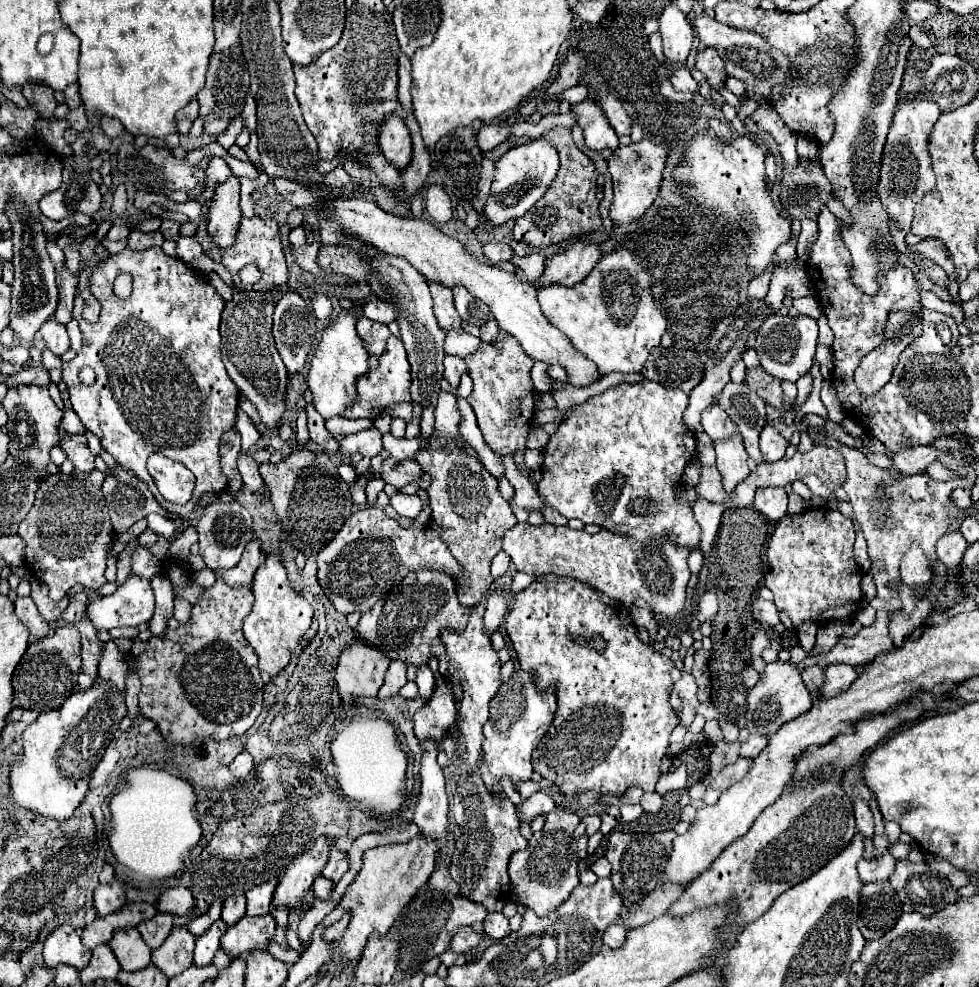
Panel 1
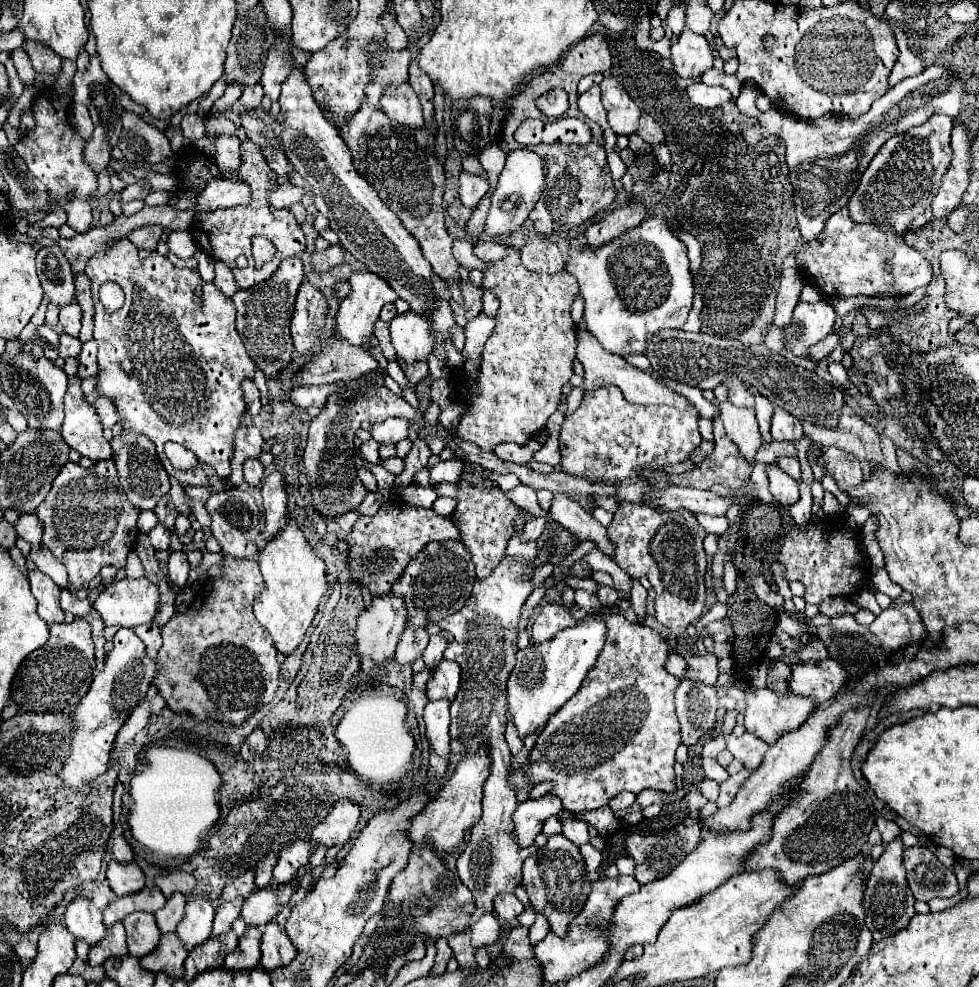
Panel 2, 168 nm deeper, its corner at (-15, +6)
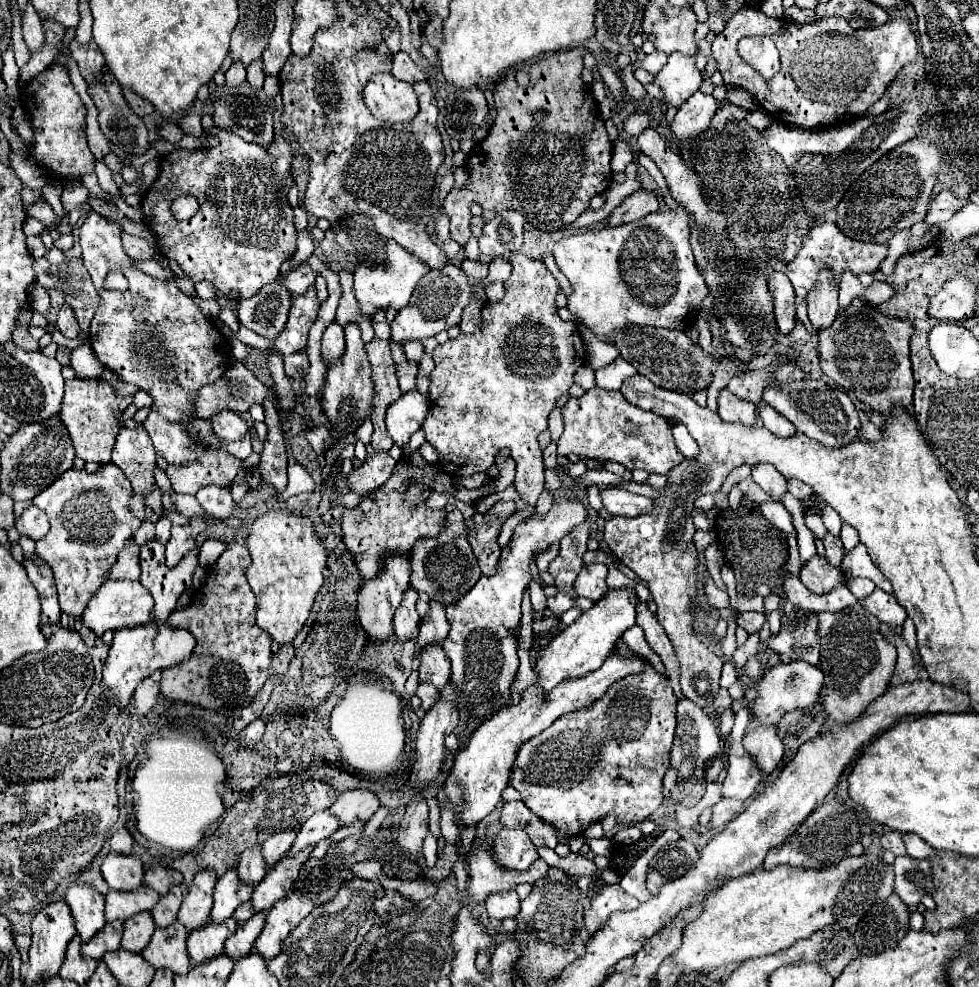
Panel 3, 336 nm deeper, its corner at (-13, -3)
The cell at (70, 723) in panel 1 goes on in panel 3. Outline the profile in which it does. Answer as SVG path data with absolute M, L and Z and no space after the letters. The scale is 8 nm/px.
M145 623L139 627L131 627L131 629L117 629L113 643L109 647L109 655L107 661L103 665L103 689L109 689L115 693L115 697L119 699L121 707L127 707L131 701L131 695L135 693L137 685L147 679L153 671L181 663L185 659L189 659L189 655L193 653L195 647L195 639L189 631L183 629L171 629L167 627L167 623Z

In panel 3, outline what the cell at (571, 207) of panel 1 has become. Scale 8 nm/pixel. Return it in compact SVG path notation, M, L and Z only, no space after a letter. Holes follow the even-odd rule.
M583 47L571 49L571 51L561 51L553 53L549 57L537 59L533 63L523 63L521 67L509 69L501 81L495 87L495 107L497 107L497 119L495 125L491 127L489 135L475 145L473 153L469 155L467 161L467 171L469 171L469 185L463 189L451 189L443 201L443 209L449 215L451 221L451 239L457 241L461 247L467 243L471 237L469 231L469 221L471 221L471 211L469 205L476 202L483 208L490 211L503 211L505 209L517 209L525 215L527 223L531 223L535 229L543 233L553 233L563 229L563 225L573 223L583 211L589 209L591 197L603 193L609 183L611 183L611 143L605 133L603 121L595 121L597 113L597 103L581 81L581 73L585 69L583 57L589 51ZM523 69L529 75L529 85L521 87L515 81L515 71ZM537 109L547 109L549 117L545 121L535 121L533 113Z

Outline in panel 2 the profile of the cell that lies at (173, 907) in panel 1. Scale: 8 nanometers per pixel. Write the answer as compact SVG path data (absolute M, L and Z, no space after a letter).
M175 870L169 872L165 876L157 876L155 884L161 888L161 892L171 898L173 892L183 892L183 894L191 894L195 888L195 878L183 870Z

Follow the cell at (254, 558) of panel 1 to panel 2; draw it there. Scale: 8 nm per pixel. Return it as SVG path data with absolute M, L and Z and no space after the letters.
M273 470L263 482L263 508L265 508L265 540L279 532L281 522L287 512L287 482L281 470Z

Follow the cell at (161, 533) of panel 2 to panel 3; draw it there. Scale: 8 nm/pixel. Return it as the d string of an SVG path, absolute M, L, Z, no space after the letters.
M161 517L157 523L155 523L155 539L159 541L159 543L167 543L169 541L169 537L171 537L171 521L167 519L167 517Z

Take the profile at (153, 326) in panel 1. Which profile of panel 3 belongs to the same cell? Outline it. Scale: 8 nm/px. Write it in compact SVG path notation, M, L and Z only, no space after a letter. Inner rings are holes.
M89 211L79 237L83 265L101 297L89 331L89 343L97 359L123 381L151 395L153 405L143 427L155 451L169 465L197 461L197 449L203 451L207 443L199 441L193 431L187 431L197 421L197 415L193 415L193 391L221 379L221 371L231 365L227 339L215 327L213 319L205 317L201 307L175 285L173 277L155 279L135 267L135 261L123 249L121 227L117 223L109 223L105 217ZM111 269L119 269L129 279L125 293L103 287L103 279Z

